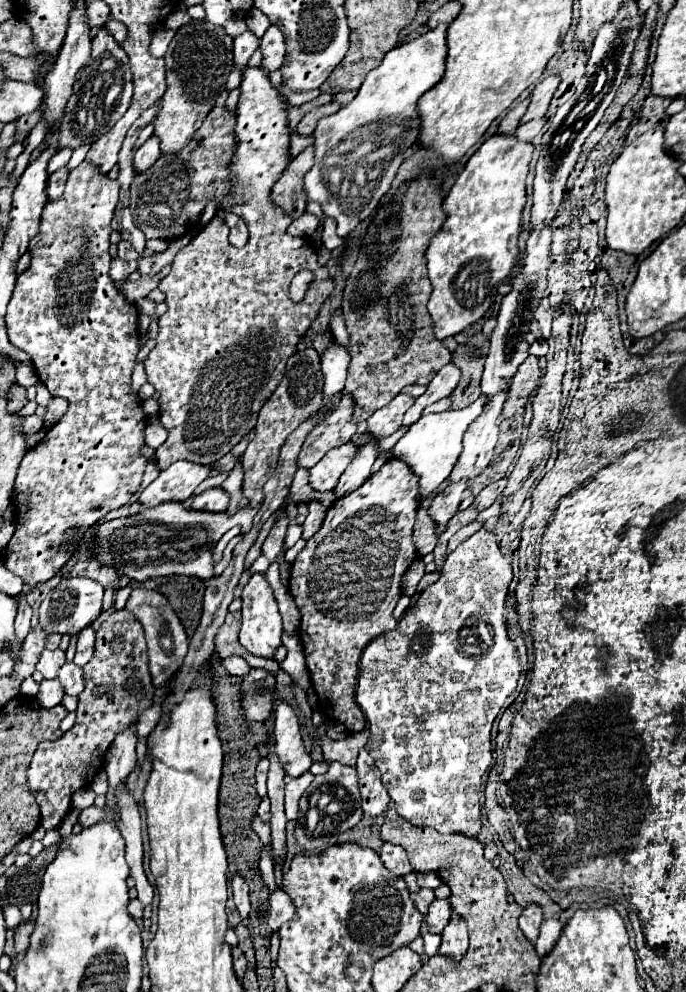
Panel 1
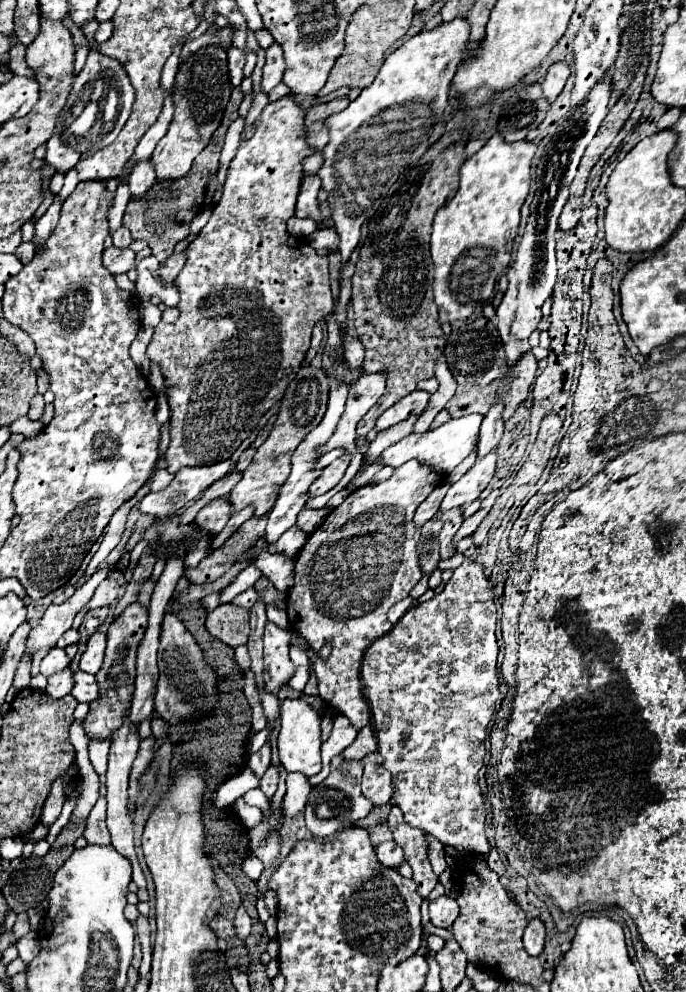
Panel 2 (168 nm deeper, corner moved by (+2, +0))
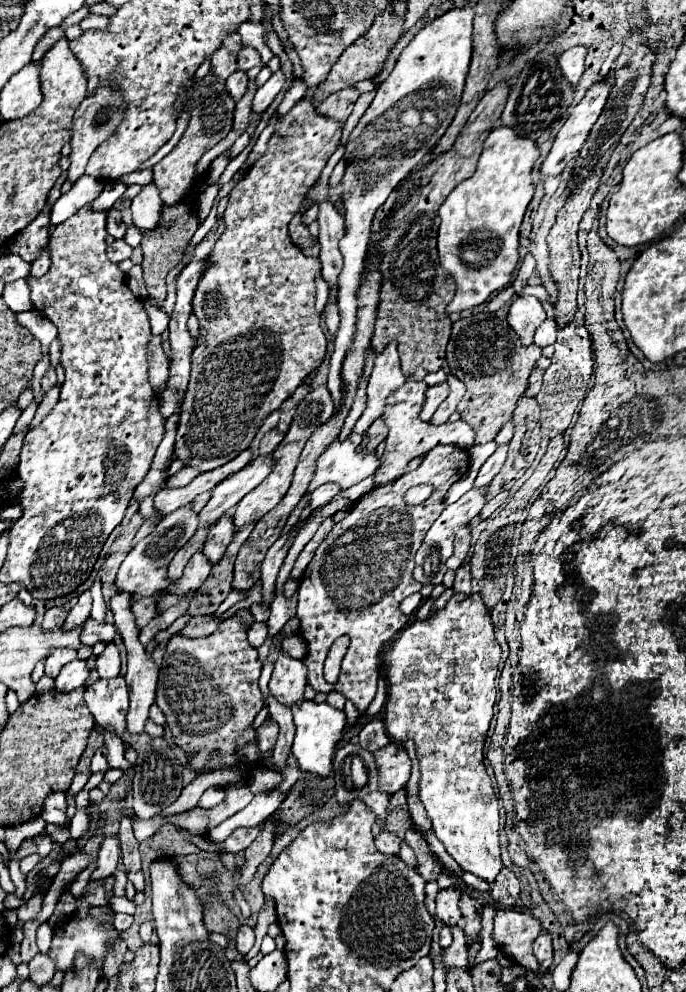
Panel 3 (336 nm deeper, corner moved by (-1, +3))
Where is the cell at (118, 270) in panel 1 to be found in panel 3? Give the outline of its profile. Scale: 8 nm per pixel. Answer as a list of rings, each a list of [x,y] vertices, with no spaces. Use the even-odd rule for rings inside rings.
[[[115,240],[109,248],[107,248],[107,256],[109,256],[109,260],[111,262],[121,262],[121,260],[127,260],[127,258],[131,258],[131,252],[133,252],[133,248],[125,242],[125,240]]]

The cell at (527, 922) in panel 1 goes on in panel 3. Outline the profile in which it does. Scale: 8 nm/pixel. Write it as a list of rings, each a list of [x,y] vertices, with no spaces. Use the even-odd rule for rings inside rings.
[[[543,932],[537,940],[535,940],[535,958],[539,962],[539,976],[543,976],[547,972],[547,968],[553,962],[553,948],[551,948],[551,936],[549,932]]]

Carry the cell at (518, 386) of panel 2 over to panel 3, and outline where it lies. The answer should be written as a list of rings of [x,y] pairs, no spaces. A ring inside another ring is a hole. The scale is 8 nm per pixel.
[[[491,312],[461,318],[453,324],[451,340],[447,344],[449,370],[467,386],[457,410],[477,432],[477,444],[491,442],[501,426],[511,420],[517,400],[527,390],[527,378],[541,356],[541,348],[537,344],[523,346],[509,324],[501,322],[505,320]]]

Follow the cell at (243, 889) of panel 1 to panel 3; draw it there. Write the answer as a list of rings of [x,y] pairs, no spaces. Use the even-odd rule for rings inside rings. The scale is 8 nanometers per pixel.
[[[241,926],[239,932],[237,932],[237,950],[239,950],[239,954],[245,956],[253,948],[253,944],[255,944],[253,930],[249,926]]]

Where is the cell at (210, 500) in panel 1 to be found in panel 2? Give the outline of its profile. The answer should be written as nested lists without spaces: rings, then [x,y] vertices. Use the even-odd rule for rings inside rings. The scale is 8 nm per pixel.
[[[218,497],[218,499],[212,499],[210,503],[206,503],[198,515],[196,515],[196,523],[208,531],[210,535],[218,535],[222,531],[222,527],[226,525],[228,517],[232,513],[232,507],[230,507],[230,501],[226,497]]]

